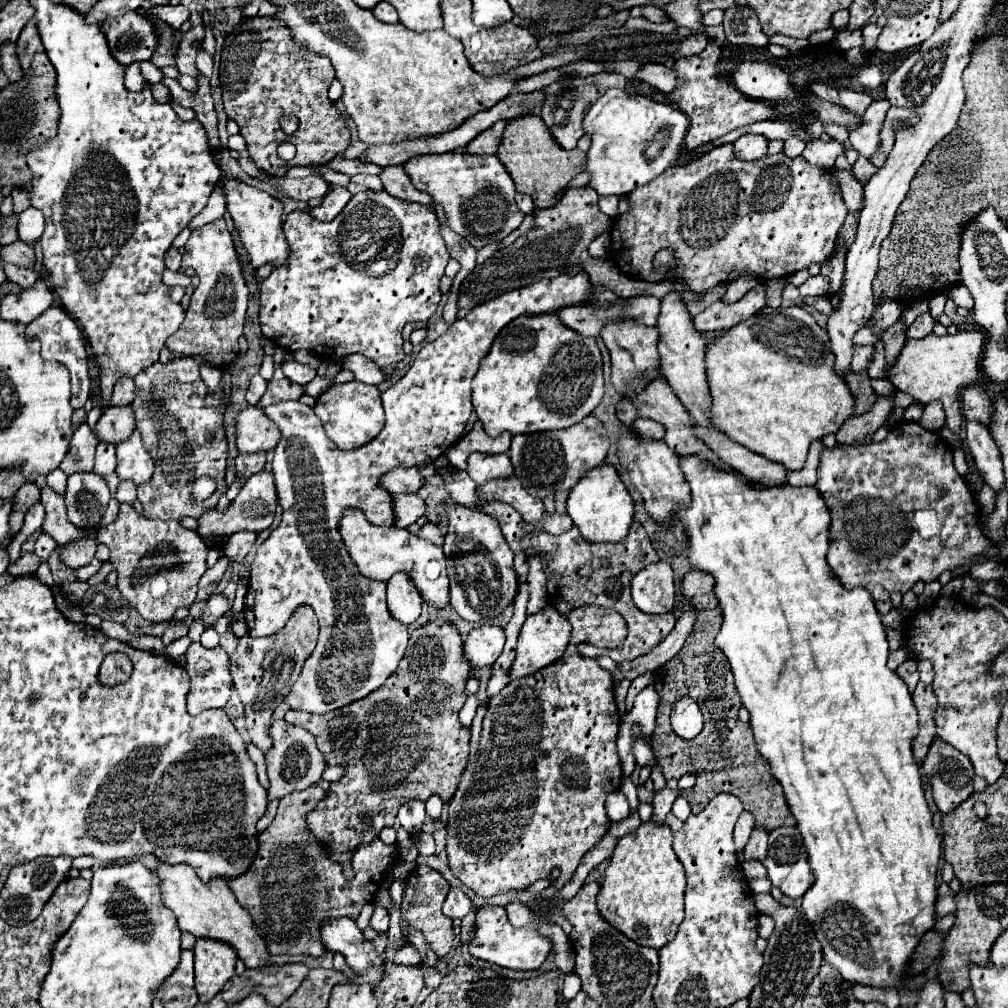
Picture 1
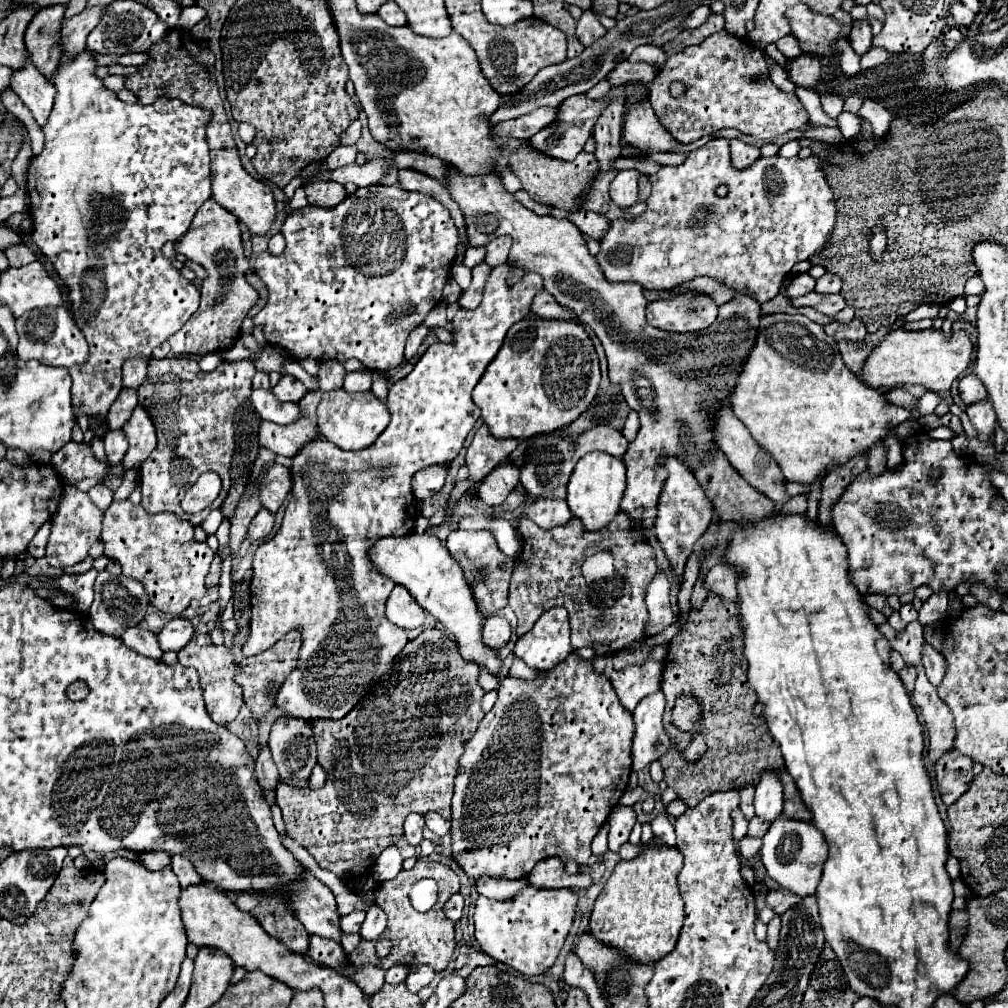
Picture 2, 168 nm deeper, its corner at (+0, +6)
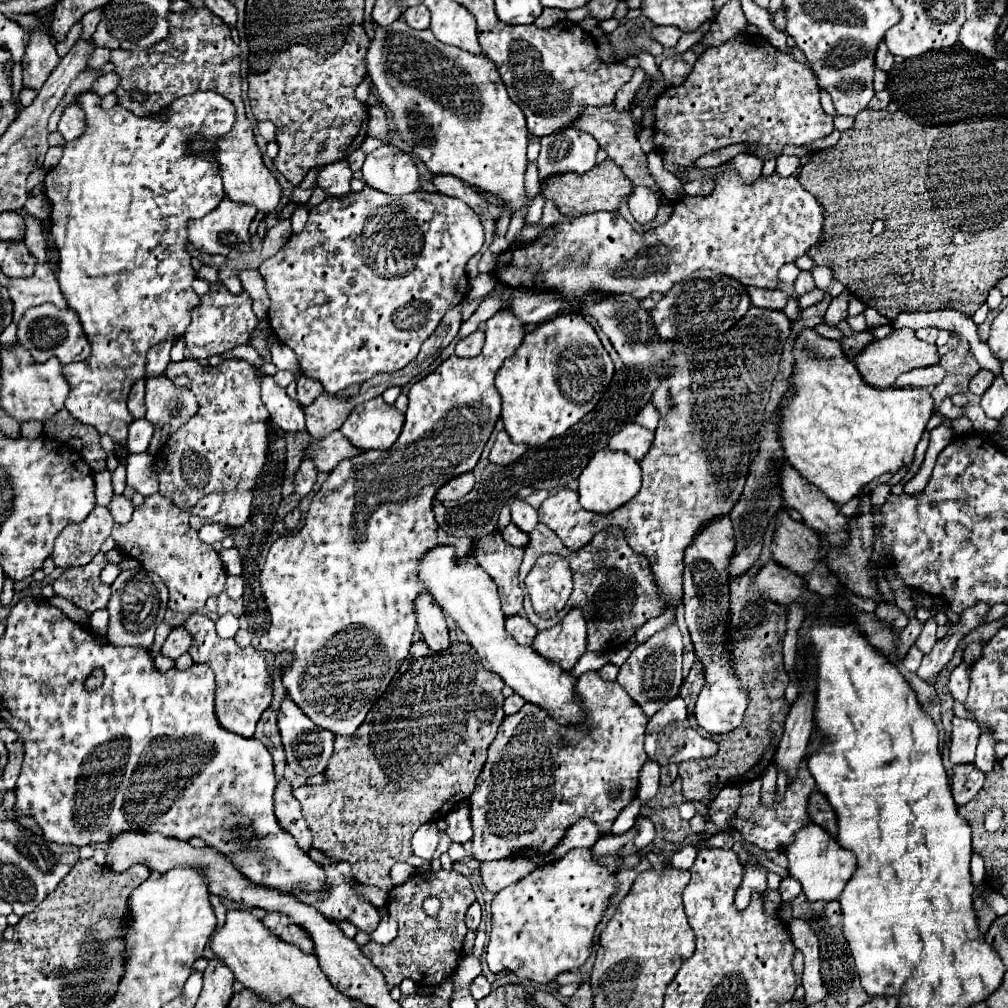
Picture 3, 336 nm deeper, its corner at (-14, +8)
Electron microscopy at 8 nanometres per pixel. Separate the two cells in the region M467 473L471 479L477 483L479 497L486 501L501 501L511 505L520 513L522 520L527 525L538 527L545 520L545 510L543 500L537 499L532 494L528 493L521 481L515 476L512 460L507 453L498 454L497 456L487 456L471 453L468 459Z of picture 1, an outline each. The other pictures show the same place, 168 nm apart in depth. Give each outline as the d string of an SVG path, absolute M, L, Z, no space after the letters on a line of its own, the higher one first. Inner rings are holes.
M471 453L468 459L467 473L477 486L485 485L497 479L515 476L512 460L507 453L487 456Z
M516 476L485 483L478 486L478 492L482 500L501 501L514 507L527 525L538 527L546 518L543 500L528 493Z

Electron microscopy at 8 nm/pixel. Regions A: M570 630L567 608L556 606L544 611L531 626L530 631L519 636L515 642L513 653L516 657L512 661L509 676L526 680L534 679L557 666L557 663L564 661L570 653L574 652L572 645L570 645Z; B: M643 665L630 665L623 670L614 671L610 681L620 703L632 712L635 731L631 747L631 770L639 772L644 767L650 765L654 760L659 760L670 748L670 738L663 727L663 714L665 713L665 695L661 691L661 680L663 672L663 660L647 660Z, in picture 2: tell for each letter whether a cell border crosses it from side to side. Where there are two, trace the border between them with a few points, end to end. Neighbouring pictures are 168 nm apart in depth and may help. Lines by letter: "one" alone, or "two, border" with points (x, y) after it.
A: two, border (516, 657), (521, 658), (530, 667), (536, 668), (541, 673)
B: two, border (660, 690), (651, 692), (643, 697), (632, 712)

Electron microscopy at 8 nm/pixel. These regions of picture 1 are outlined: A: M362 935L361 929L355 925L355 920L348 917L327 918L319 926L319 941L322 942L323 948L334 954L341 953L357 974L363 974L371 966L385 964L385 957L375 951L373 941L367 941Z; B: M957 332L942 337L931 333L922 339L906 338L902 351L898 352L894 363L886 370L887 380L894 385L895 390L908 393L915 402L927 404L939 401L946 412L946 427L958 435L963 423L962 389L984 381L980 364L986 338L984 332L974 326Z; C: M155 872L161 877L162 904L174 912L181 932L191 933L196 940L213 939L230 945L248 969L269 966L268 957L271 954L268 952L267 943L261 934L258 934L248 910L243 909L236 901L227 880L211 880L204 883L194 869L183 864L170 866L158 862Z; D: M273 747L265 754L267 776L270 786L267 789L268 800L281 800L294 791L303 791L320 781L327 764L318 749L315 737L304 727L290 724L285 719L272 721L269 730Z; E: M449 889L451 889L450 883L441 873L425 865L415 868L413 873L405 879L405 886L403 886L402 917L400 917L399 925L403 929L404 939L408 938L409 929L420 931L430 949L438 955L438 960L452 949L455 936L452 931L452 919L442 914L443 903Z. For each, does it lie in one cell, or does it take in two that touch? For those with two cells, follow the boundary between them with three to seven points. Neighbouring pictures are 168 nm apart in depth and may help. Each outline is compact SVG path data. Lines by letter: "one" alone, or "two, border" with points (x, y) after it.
A: one
B: one
C: one
D: one
E: one

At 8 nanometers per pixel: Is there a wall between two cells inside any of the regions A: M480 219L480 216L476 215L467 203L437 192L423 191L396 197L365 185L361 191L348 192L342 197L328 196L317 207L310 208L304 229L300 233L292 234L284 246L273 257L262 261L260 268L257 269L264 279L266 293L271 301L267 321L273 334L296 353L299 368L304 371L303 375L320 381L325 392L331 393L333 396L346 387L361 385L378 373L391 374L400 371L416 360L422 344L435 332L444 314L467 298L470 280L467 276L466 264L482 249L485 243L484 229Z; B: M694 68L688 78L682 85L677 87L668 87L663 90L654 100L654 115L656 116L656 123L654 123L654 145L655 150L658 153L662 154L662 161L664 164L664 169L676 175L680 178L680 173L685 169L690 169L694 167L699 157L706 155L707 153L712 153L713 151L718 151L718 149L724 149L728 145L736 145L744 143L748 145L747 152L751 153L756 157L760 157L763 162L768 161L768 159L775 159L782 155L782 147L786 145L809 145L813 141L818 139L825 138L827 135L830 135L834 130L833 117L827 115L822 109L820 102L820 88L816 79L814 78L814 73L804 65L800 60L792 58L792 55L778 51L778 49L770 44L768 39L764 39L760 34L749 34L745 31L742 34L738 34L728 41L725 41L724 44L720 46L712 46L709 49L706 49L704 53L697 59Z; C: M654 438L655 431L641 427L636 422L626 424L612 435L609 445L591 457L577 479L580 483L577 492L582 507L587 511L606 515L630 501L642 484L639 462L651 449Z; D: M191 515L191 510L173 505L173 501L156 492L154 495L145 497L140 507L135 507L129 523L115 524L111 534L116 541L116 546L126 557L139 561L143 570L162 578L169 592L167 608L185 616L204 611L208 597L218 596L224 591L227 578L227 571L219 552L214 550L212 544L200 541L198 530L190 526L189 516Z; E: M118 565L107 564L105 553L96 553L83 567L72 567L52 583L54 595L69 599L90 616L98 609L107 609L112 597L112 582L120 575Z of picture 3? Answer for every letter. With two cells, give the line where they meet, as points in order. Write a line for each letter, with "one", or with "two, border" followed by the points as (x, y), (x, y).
A: one
B: one
C: two, border (607, 447), (623, 450), (639, 461)
D: one
E: two, border (107, 564), (101, 570), (99, 578), (110, 586)

